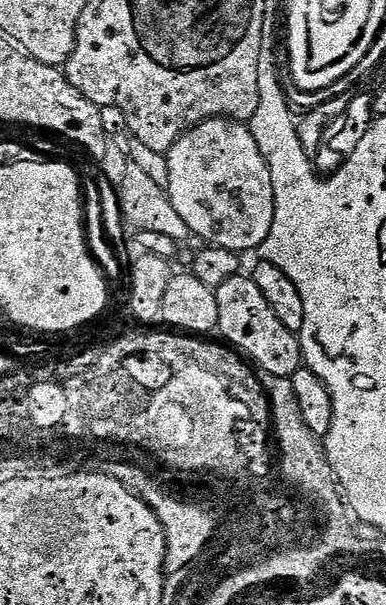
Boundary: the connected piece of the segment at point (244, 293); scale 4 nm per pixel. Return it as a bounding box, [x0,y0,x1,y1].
[215,274,304,378]

